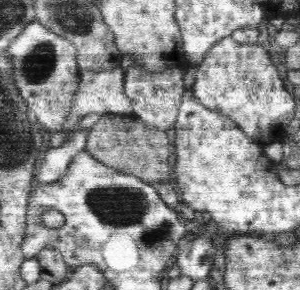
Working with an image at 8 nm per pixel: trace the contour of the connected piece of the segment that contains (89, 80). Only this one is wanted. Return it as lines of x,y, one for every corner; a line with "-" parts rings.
80,69
78,88
72,96
68,114
63,116
62,131
76,130
84,116
91,113
128,114
130,102
125,97
125,74
120,71
100,72

